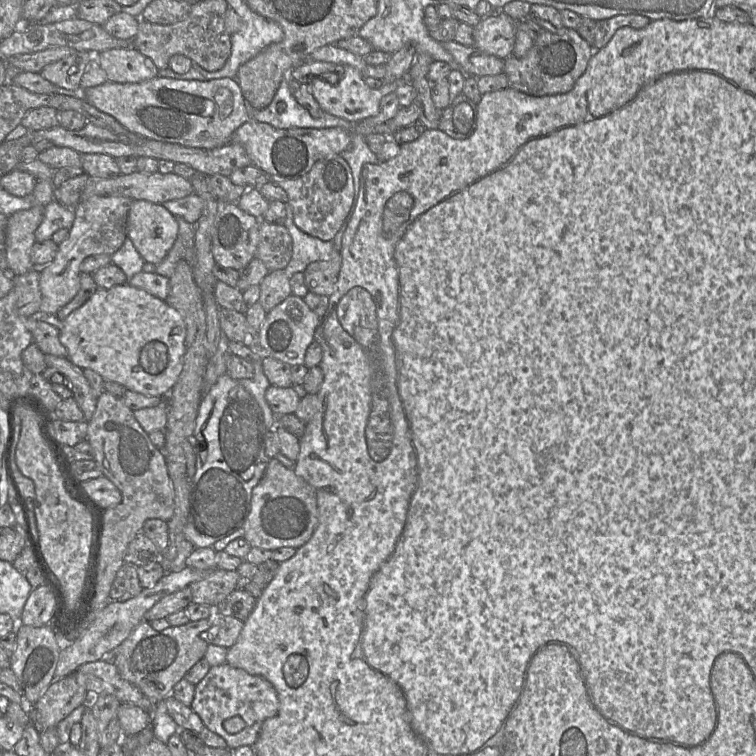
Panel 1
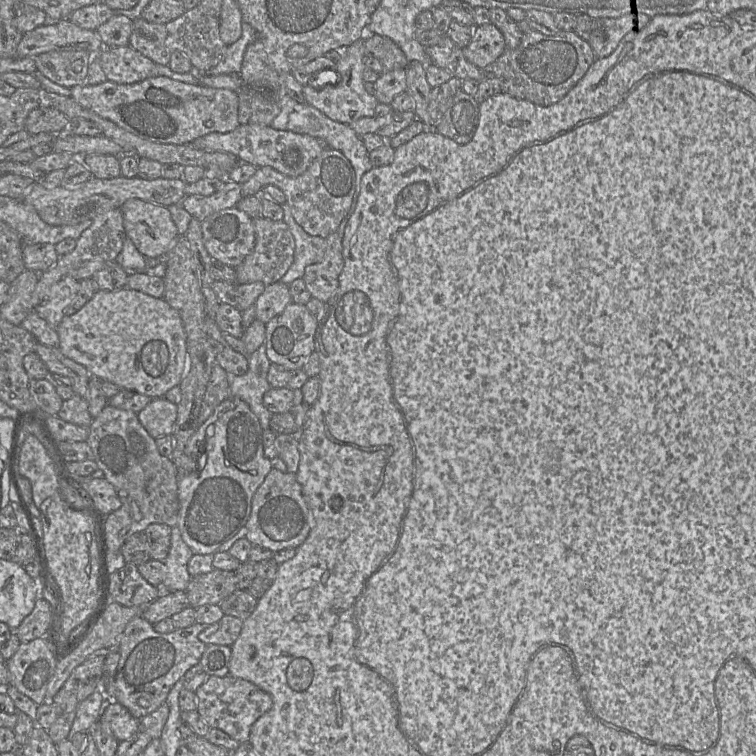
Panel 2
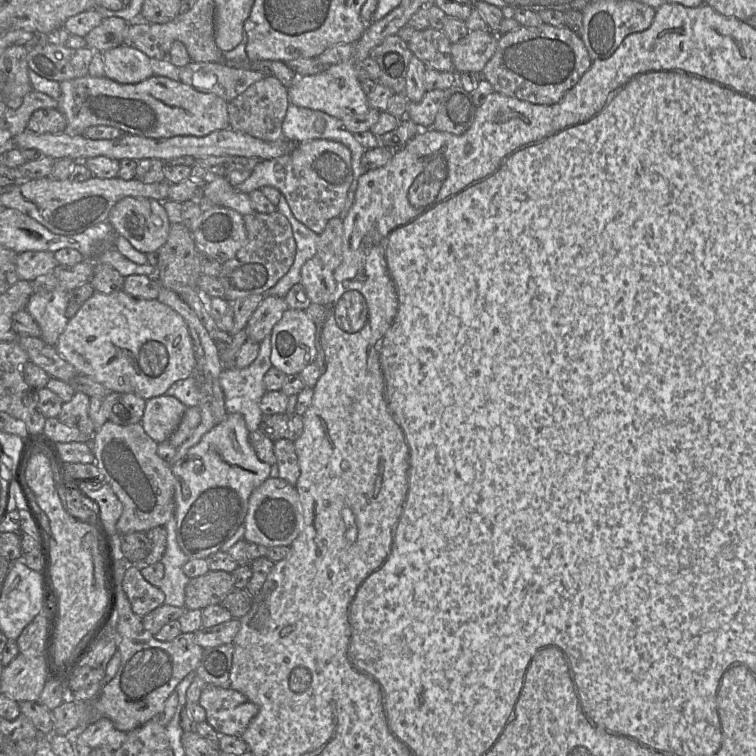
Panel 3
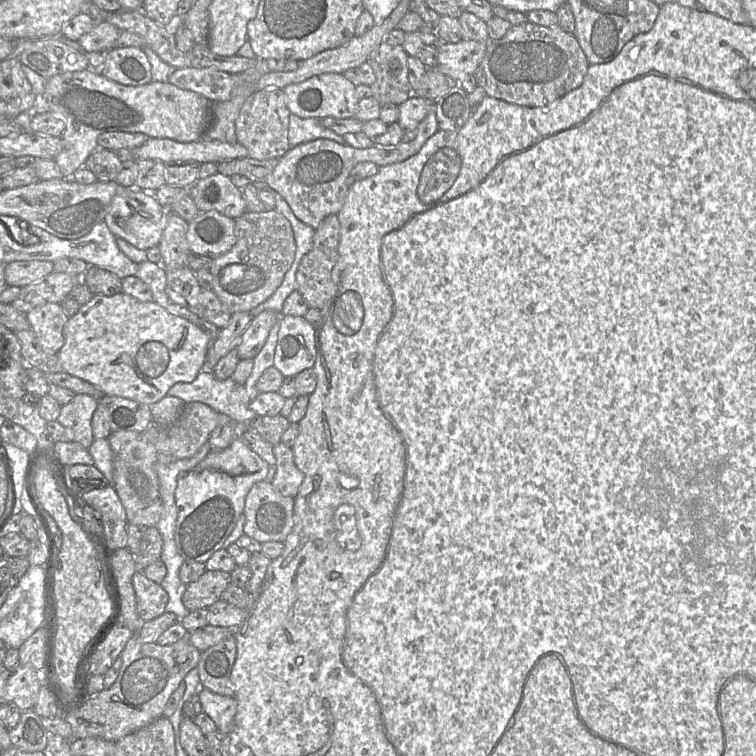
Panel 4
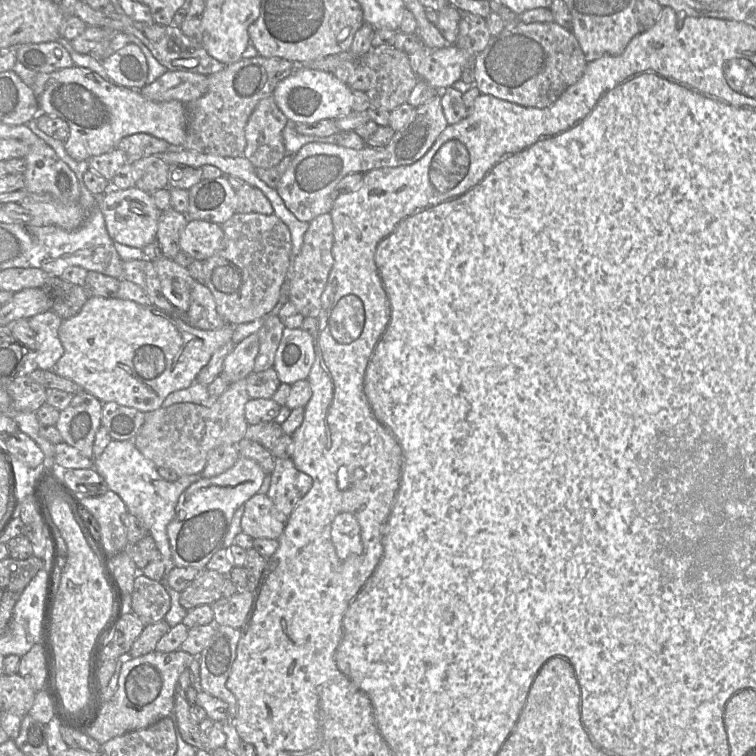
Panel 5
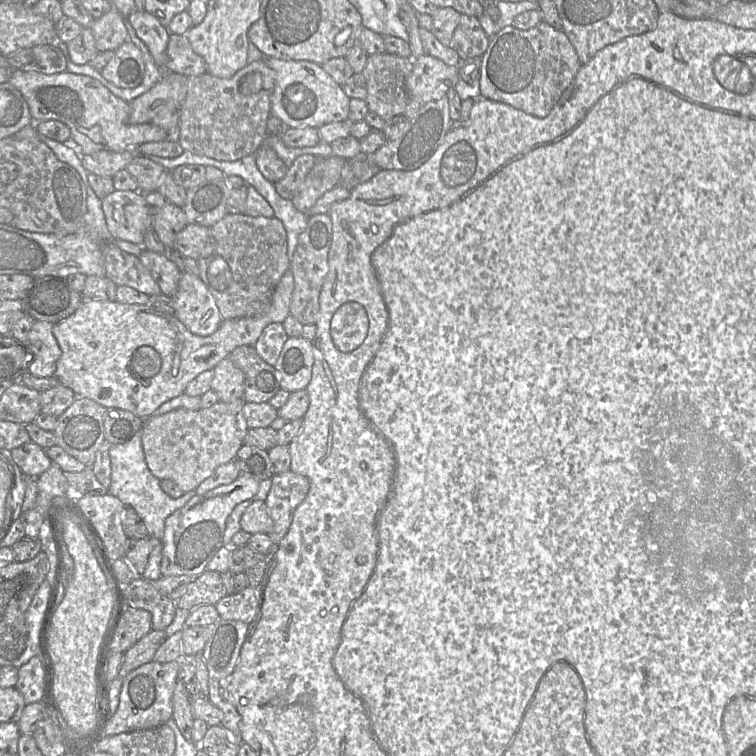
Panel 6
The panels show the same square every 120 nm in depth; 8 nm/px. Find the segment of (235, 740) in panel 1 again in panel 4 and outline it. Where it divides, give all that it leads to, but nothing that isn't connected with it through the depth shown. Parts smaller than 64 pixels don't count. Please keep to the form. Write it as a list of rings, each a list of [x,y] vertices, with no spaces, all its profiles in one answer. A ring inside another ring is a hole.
[[[200,688],[198,696],[205,712],[216,724],[219,735],[234,735],[237,701],[234,697]]]

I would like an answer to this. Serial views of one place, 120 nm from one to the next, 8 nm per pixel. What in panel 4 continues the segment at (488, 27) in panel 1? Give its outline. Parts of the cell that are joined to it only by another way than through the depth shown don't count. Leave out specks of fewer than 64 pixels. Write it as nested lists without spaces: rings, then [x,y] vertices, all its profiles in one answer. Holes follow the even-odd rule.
[[[461,40],[457,43],[441,43],[434,69],[454,80],[475,75],[486,52],[486,42]]]

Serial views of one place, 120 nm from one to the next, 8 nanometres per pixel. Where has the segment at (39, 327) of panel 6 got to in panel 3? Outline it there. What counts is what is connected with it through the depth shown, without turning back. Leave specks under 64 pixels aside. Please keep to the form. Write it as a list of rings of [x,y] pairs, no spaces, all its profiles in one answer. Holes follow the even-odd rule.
[[[67,291],[33,292],[26,310],[35,319],[41,330],[40,338],[55,346],[69,321],[66,317]]]

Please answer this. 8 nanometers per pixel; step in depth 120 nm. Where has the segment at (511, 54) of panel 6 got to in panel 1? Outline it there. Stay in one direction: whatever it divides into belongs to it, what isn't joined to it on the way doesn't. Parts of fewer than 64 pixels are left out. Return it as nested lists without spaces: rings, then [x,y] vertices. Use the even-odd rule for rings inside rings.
[[[561,28],[557,33],[540,30],[531,49],[525,56],[517,58],[513,55],[504,59],[504,71],[509,81],[509,87],[531,96],[548,96],[569,92],[583,75],[594,53],[594,48],[583,39],[580,34],[571,28]]]

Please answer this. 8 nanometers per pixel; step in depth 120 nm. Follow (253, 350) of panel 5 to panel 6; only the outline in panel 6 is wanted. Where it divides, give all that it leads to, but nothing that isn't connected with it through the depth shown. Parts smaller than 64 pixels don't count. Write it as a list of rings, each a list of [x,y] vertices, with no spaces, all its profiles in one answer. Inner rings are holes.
[[[228,357],[221,360],[213,370],[211,389],[219,401],[231,402],[244,397],[244,373]]]

